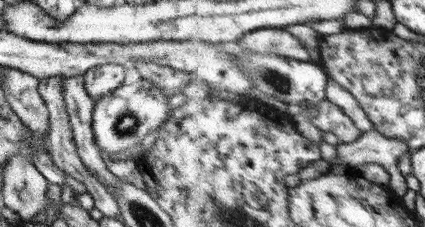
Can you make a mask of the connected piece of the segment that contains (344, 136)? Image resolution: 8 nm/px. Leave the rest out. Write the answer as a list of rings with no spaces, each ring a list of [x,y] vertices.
[[[324,99],[316,109],[318,114],[312,122],[321,130],[336,134],[341,142],[351,144],[364,135],[354,119],[330,99]]]

